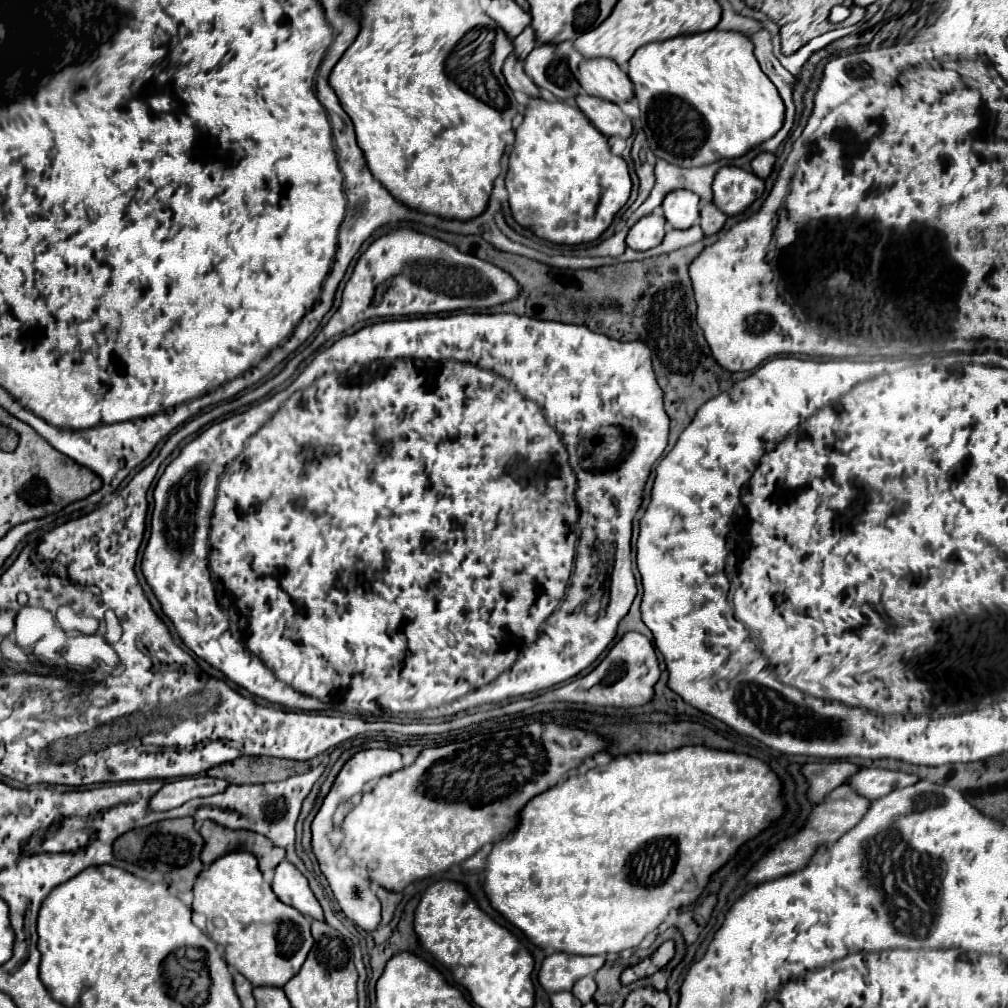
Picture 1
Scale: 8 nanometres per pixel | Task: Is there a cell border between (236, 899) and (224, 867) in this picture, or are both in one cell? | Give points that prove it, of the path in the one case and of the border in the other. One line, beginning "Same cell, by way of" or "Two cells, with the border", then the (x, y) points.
Same cell, by way of (246, 903), (234, 861)

